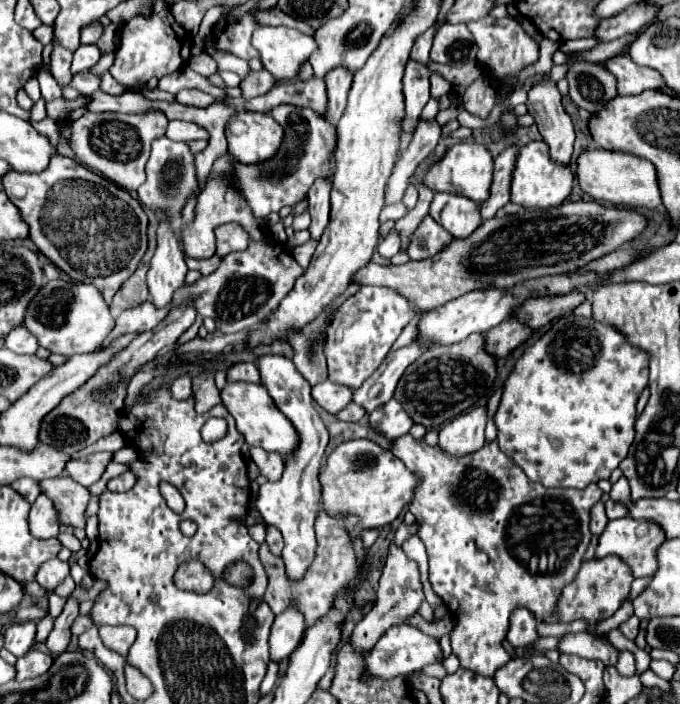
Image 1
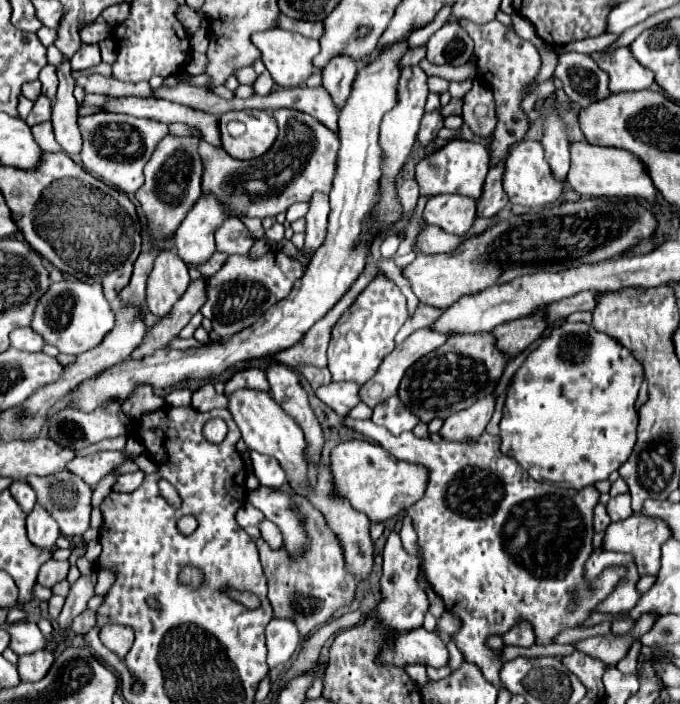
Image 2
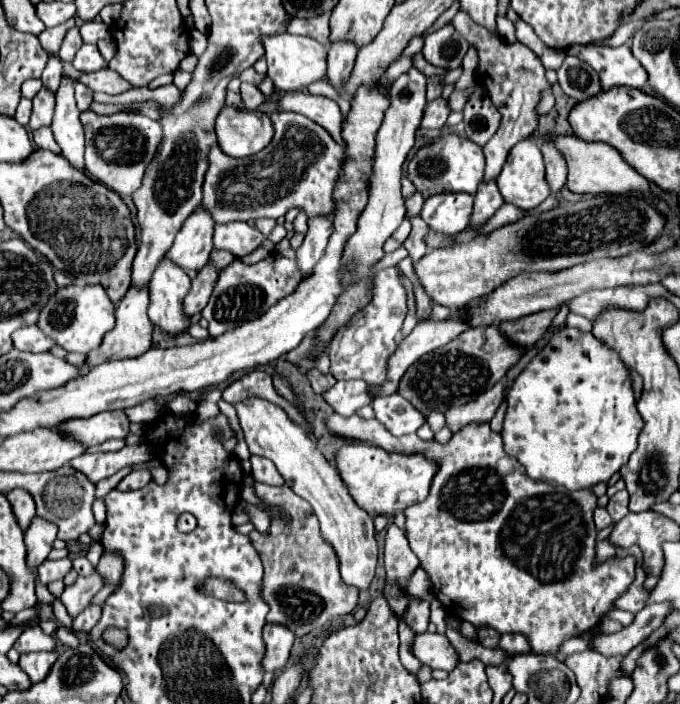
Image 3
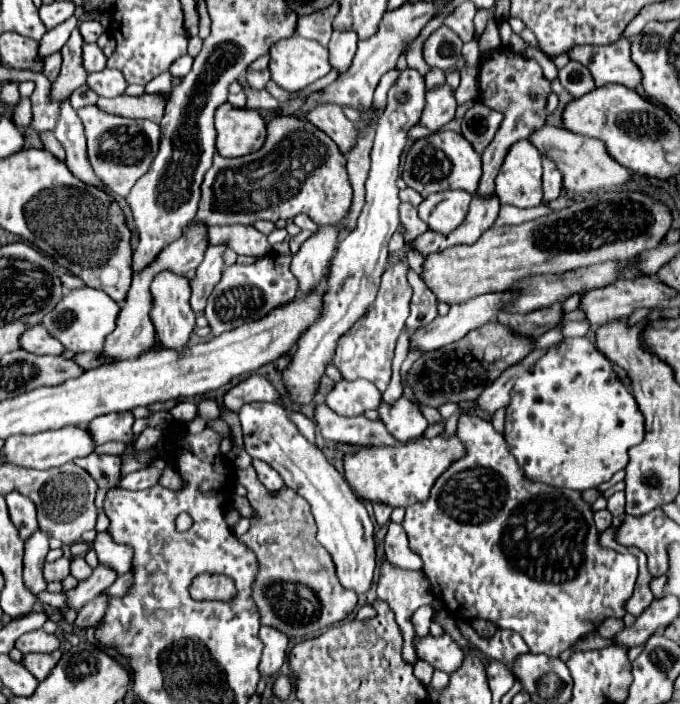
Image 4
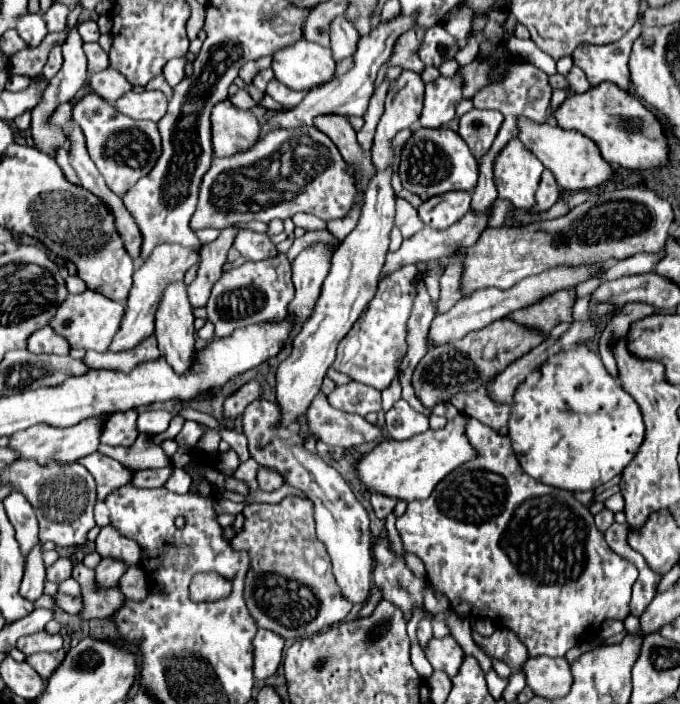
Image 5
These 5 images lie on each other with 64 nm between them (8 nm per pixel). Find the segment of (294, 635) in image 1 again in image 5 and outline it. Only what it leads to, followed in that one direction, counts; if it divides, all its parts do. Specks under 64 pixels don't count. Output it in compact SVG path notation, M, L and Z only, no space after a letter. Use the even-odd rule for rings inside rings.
M264 628L258 630L254 638L254 676L256 680L264 680L272 676L282 662L284 638L276 636L276 632L268 632Z

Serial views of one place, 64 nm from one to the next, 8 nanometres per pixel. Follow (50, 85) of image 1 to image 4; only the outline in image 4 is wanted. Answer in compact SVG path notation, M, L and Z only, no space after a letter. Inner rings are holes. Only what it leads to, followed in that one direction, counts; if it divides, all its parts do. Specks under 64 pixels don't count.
M52 54L46 58L44 62L44 74L50 82L54 82L54 78L60 74L60 64L62 64L62 56L60 54Z

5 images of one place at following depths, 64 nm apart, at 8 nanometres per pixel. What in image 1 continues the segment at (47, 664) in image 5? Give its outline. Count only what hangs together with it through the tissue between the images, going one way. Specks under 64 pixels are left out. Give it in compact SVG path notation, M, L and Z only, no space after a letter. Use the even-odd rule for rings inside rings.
M32 650L32 652L28 652L28 654L18 658L18 662L14 666L16 668L16 680L42 676L44 672L48 672L50 666L52 666L52 656L50 654Z

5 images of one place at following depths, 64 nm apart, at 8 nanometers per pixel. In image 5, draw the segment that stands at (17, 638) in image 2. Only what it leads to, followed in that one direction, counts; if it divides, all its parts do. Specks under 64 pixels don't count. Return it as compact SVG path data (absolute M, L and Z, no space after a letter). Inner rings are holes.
M42 630L42 632L30 634L30 636L22 636L16 642L16 648L20 652L24 652L26 656L28 654L36 654L36 652L52 652L52 650L60 650L62 648L62 638L60 638L60 634L52 636L46 630Z

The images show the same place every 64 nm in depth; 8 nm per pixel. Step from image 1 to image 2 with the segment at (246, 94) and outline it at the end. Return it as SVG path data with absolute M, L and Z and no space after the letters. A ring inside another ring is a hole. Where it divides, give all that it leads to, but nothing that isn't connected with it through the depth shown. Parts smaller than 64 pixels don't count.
M262 72L262 74L258 74L258 78L254 80L252 90L254 90L254 94L268 94L268 92L272 91L273 85L274 81L270 76L270 73Z

